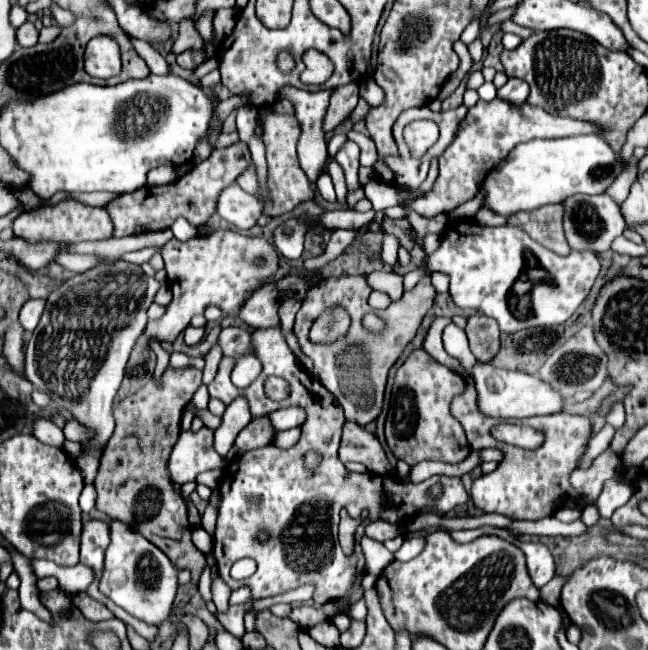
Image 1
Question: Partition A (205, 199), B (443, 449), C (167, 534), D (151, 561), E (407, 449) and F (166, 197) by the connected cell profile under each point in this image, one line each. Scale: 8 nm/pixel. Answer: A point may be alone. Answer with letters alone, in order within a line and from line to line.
A F
B E
C
D

